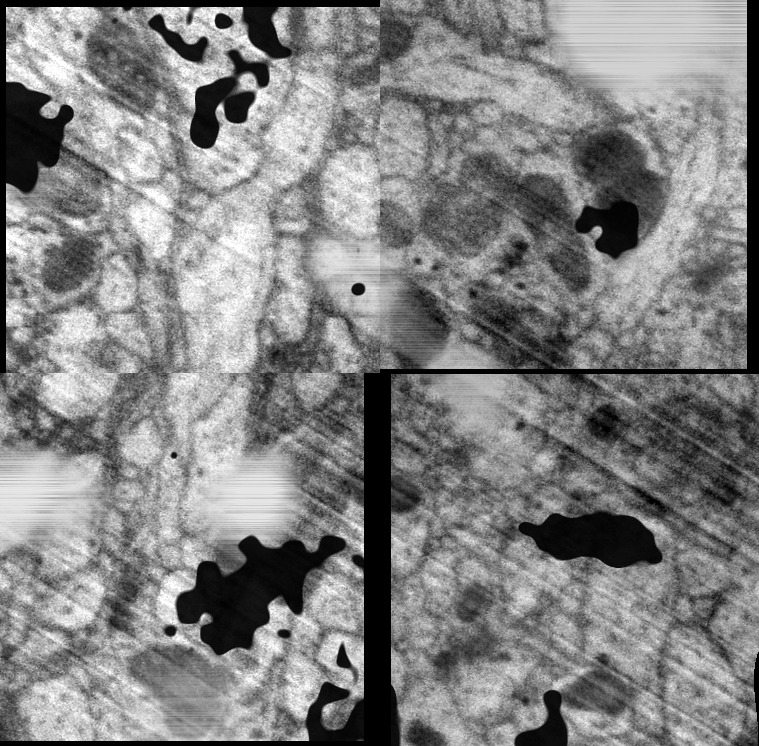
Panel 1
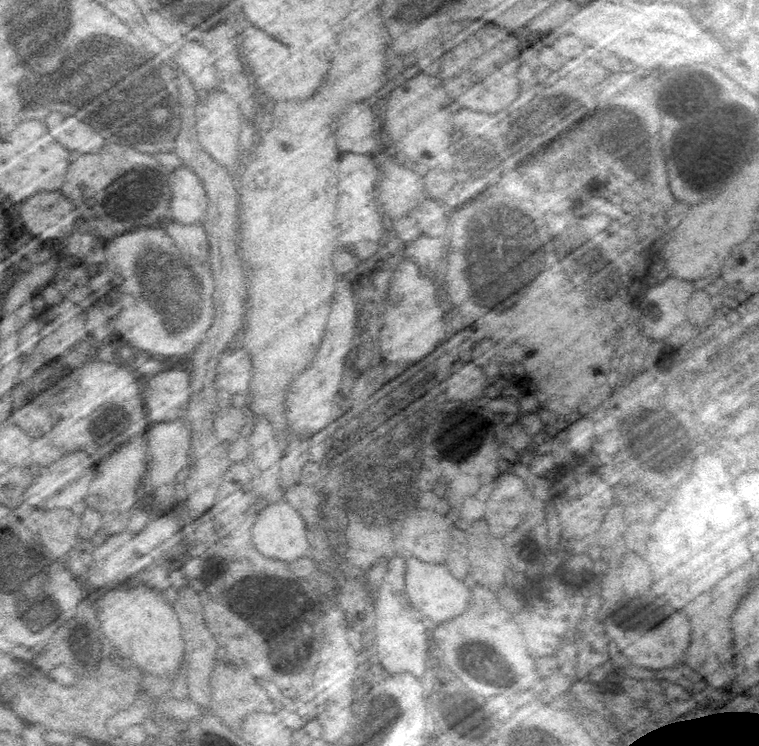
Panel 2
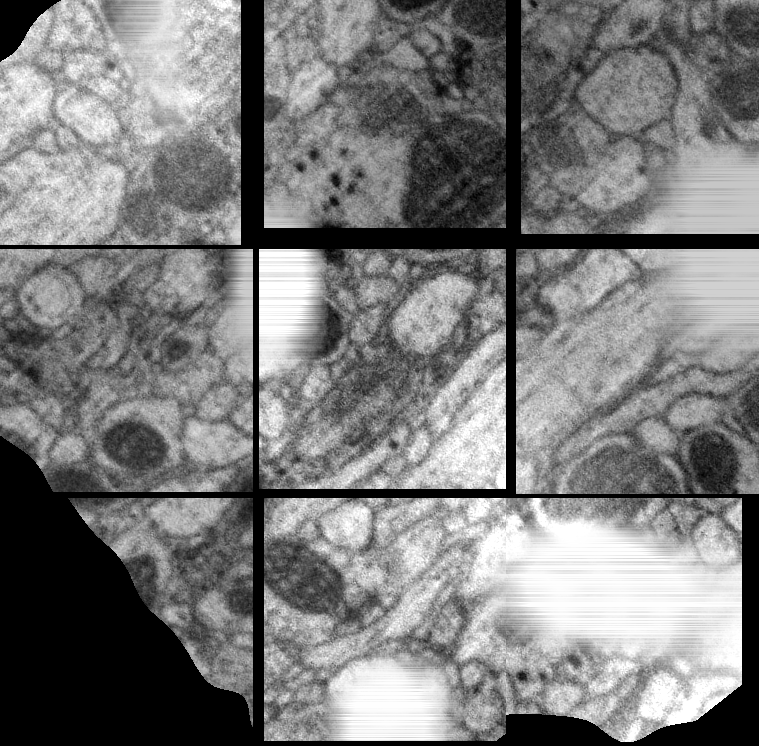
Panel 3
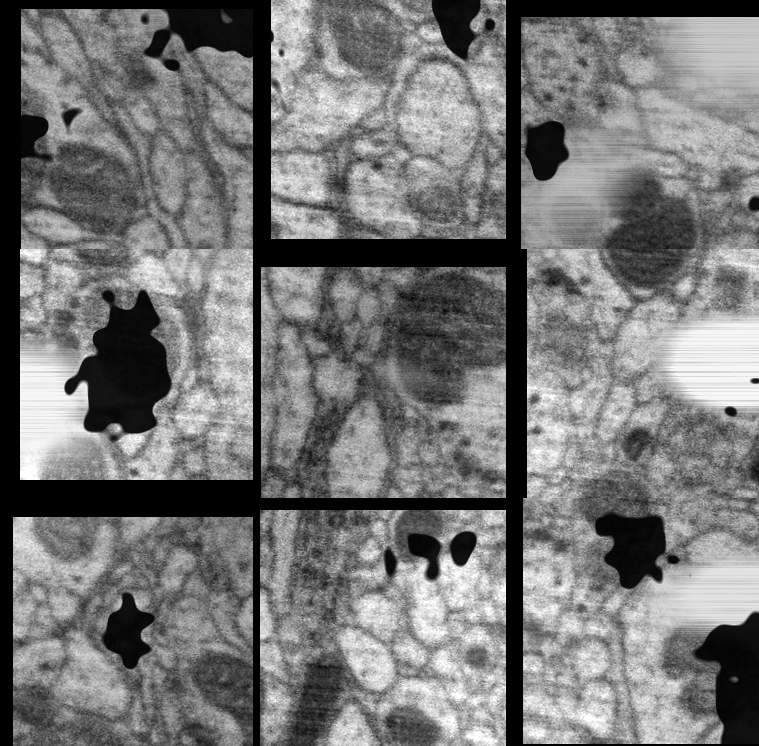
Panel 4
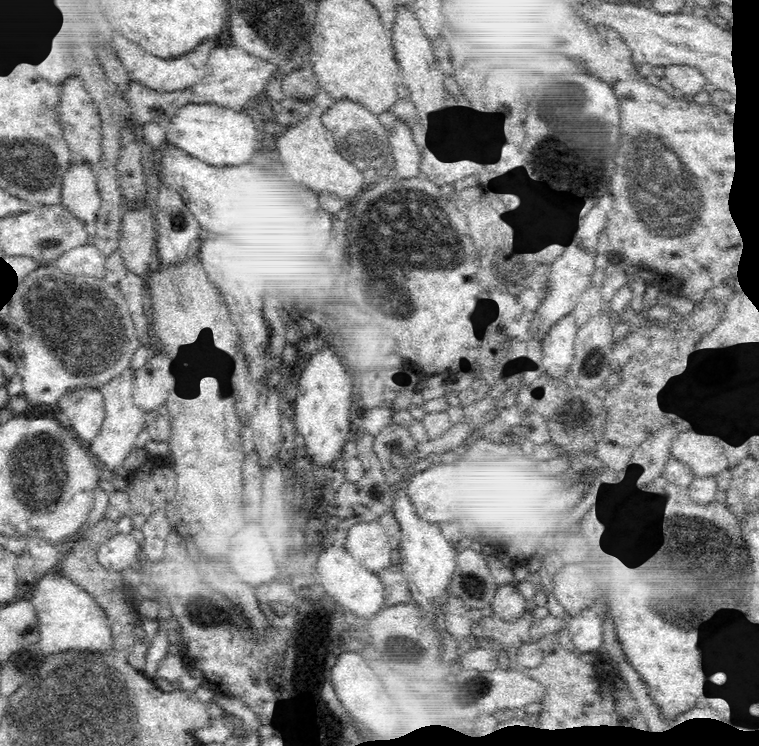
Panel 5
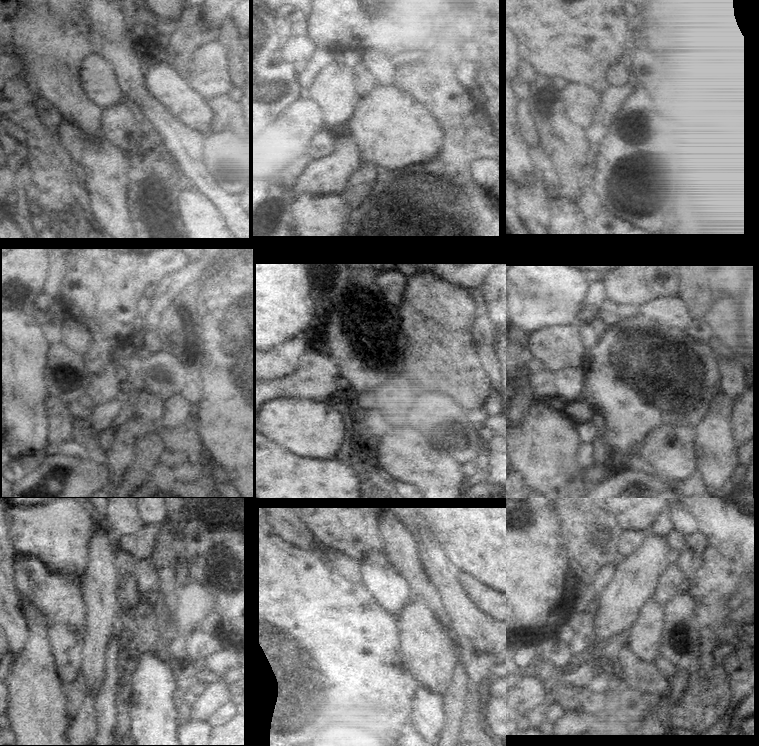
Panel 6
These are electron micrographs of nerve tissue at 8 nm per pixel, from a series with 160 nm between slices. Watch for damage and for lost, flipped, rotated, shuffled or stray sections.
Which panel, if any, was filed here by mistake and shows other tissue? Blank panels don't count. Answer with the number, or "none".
none

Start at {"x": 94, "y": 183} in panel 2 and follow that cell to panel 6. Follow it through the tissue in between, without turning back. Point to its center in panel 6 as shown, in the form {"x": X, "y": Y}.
{"x": 639, "y": 280}

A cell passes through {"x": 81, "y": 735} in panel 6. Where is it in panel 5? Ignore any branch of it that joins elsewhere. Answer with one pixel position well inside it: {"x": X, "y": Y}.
{"x": 253, "y": 478}

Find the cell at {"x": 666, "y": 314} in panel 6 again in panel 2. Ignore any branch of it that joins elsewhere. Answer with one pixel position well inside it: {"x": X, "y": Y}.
{"x": 192, "y": 242}

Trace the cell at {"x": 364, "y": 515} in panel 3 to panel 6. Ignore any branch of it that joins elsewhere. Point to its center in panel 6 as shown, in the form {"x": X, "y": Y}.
{"x": 98, "y": 78}

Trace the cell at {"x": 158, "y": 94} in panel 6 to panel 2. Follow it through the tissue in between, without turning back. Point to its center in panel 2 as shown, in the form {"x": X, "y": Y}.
{"x": 431, "y": 589}

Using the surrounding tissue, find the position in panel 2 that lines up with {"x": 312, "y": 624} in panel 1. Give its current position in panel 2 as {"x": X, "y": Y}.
{"x": 404, "y": 559}

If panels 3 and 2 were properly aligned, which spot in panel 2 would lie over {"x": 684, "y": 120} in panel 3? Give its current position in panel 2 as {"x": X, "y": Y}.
{"x": 426, "y": 33}

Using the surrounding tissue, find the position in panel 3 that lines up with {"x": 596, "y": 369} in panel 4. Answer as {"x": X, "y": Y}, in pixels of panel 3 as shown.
{"x": 340, "y": 98}

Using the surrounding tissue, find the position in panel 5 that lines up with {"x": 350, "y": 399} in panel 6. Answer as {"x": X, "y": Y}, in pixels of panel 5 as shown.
{"x": 258, "y": 102}

